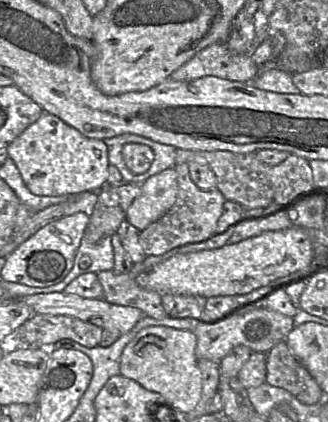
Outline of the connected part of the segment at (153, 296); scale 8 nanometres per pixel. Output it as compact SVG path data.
M179 247L172 248L163 254L148 255L143 262L134 263L131 270L123 274L113 270L98 272L97 277L103 288L103 299L112 304L138 308L146 316L154 319L168 317L162 306L162 296L156 291L147 290L138 285L136 277L139 273L151 270L158 263L176 254L180 254Z

